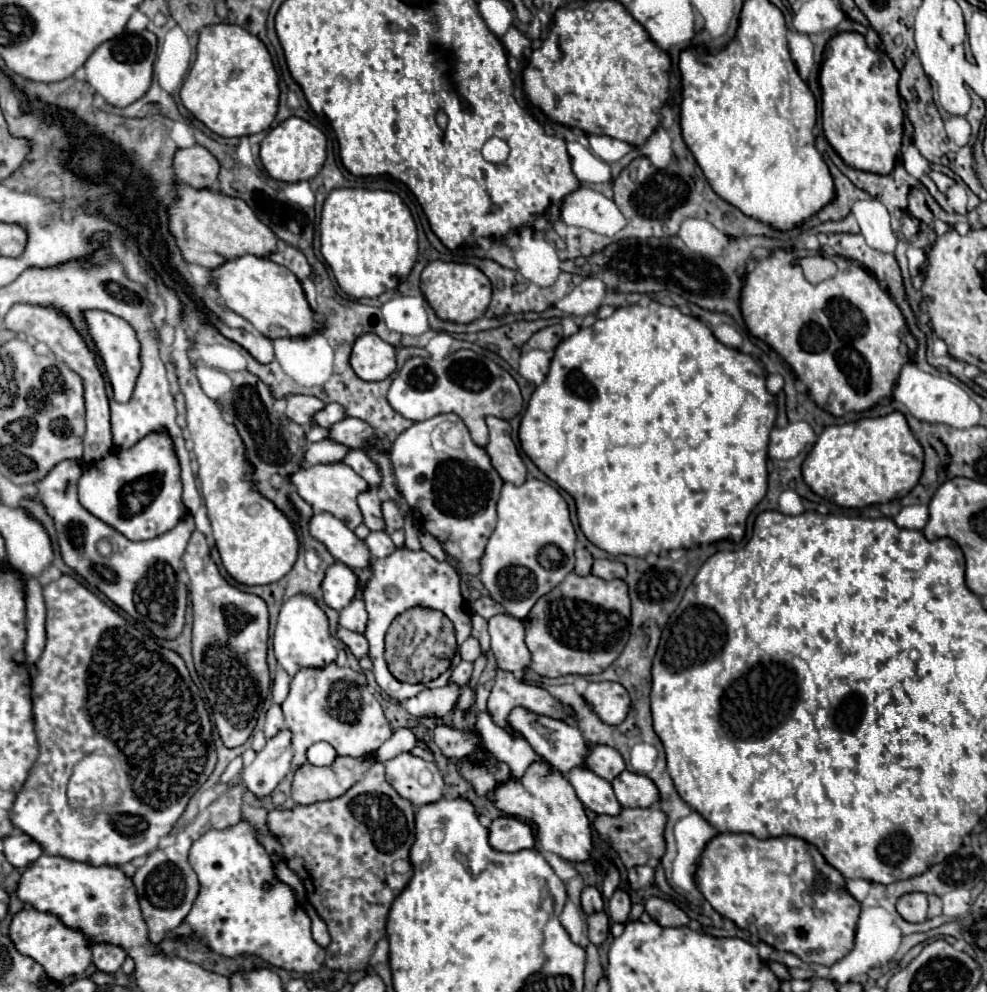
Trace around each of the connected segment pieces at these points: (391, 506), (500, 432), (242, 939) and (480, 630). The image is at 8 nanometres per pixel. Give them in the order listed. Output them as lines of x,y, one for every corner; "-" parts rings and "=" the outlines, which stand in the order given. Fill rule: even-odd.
390,501
382,503
382,511
384,511
384,523
386,523
384,531
392,535
396,529
402,527
402,511
398,509
396,503
390,503
=
488,417
486,425
490,431
490,441
484,449
490,455
492,467
498,471
502,481
522,485
526,479
526,467
518,455
516,443
510,437
508,421
498,417
=
240,821
226,831
208,831
202,835
190,849
188,857
200,879
200,895
194,901
194,907
186,921
190,923
196,937
208,941
210,949
224,957
238,955
258,955
274,967
282,967
286,971
298,973
316,973
324,965
324,949
312,939
310,933
310,917
296,903
294,893
288,885
278,883
274,879
274,865
270,863
264,847
254,839
254,831
246,821
-
266,883
272,883
270,889
264,889
=
472,615
472,635
480,641
480,647
482,647
482,653
488,653
490,649
490,637
488,637
488,631
486,631
486,619
480,617
480,615

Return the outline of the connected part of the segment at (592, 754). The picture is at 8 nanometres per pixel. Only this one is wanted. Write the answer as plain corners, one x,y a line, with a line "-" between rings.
590,743
588,755
586,755
586,767
590,771
594,771
598,777
612,781
614,777
618,777
624,771
624,761
616,749
612,749
608,745

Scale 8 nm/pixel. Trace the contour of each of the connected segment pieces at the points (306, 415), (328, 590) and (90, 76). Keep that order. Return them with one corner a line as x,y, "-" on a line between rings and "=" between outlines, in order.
288,393
284,399
286,399
286,417
298,425
310,425
310,415
324,407
320,399
310,395
=
332,563
322,579
324,603
336,611
344,609
358,589
358,579
344,563
=
150,31
122,33
106,43
102,43
84,63
86,81
90,87
106,99
108,105
128,107
140,99
152,83
152,63
156,57
156,35

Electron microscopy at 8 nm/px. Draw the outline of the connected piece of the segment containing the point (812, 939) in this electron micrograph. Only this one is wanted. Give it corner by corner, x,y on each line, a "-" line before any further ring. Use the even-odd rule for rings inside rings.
720,833
716,837
712,837
702,855
700,855
700,861
696,865
696,873
694,873
694,881
696,881
696,887
698,891
704,895
704,899
726,919
734,921
740,929
746,929
750,931
752,937
758,937
760,941
768,943
770,947
778,949
778,951
788,951
788,953
794,953
798,955
804,963
812,965
812,963
820,963
820,965
834,965
836,961
840,961
852,947
854,947
854,931
856,931
856,921
858,921
858,915
860,915
860,903
848,893
846,889
846,883
844,883
844,877
840,871
834,871
834,867
830,867
820,851
812,845
812,843
806,843
804,839
798,839
798,837
770,837
770,839
756,839
754,835
750,833

